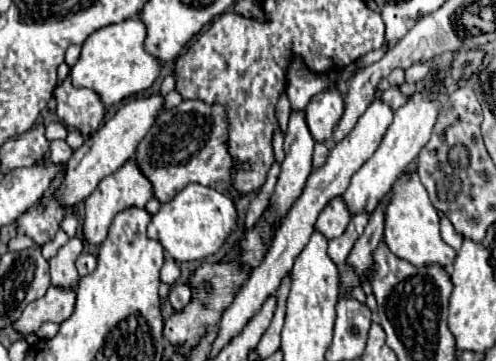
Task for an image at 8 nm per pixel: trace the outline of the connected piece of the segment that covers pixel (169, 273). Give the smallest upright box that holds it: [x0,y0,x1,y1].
[161,259,179,287]

